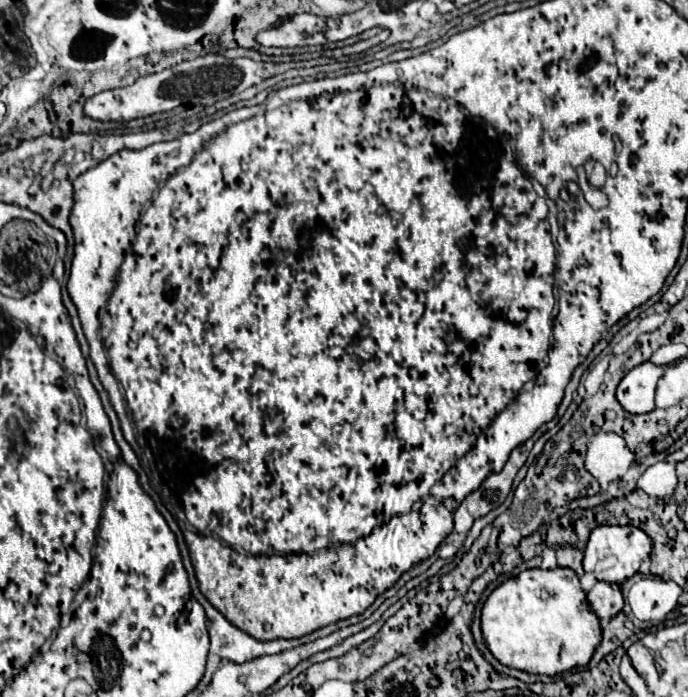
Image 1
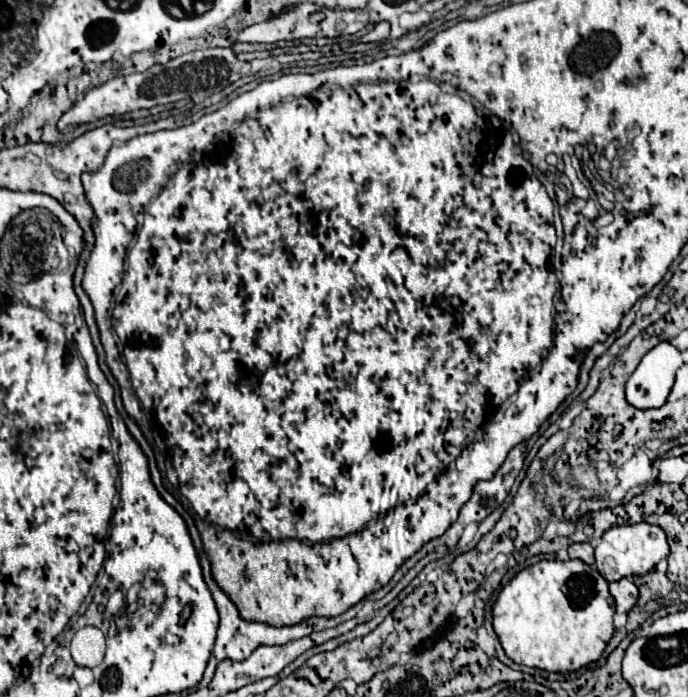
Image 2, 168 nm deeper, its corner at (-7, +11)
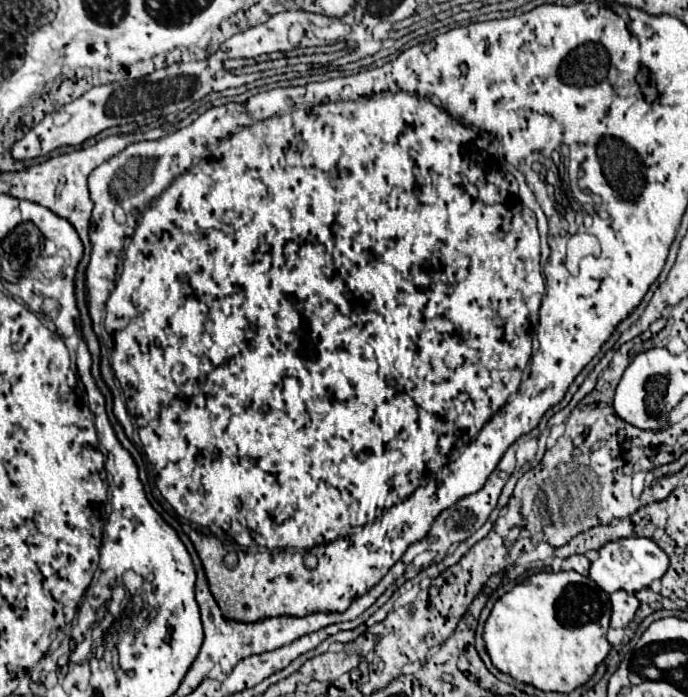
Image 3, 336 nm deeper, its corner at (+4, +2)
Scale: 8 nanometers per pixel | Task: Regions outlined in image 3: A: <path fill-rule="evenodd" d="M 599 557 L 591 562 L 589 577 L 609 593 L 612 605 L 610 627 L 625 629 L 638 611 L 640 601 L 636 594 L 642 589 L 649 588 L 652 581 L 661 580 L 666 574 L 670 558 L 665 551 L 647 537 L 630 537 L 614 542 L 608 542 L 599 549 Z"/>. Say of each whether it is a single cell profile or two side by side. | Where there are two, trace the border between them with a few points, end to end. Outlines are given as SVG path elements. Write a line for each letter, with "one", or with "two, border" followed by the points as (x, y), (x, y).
A: two, border (609, 594), (621, 589), (635, 594)

